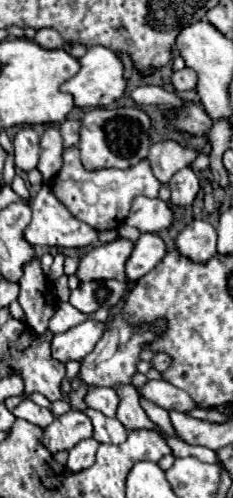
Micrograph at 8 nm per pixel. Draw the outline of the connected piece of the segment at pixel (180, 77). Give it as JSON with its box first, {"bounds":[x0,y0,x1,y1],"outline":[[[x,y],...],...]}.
{"bounds":[172,67,196,91],"outline":[[[184,67],[182,71],[176,71],[172,75],[172,85],[176,91],[190,91],[190,89],[196,89],[196,73],[188,67]]]}

